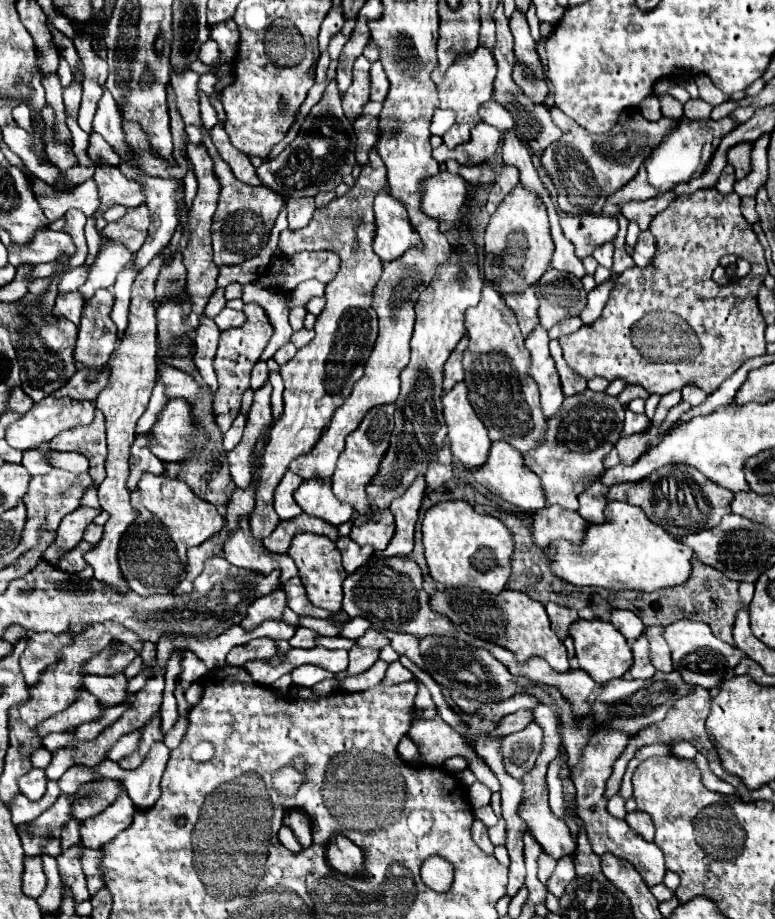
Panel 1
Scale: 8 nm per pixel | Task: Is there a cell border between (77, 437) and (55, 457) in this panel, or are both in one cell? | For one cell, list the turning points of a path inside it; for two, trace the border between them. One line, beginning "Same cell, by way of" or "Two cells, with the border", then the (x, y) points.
Two cells, with the border (49, 449), (58, 452), (77, 452), (78, 454), (83, 454), (90, 461), (90, 468), (88, 468), (87, 472)

